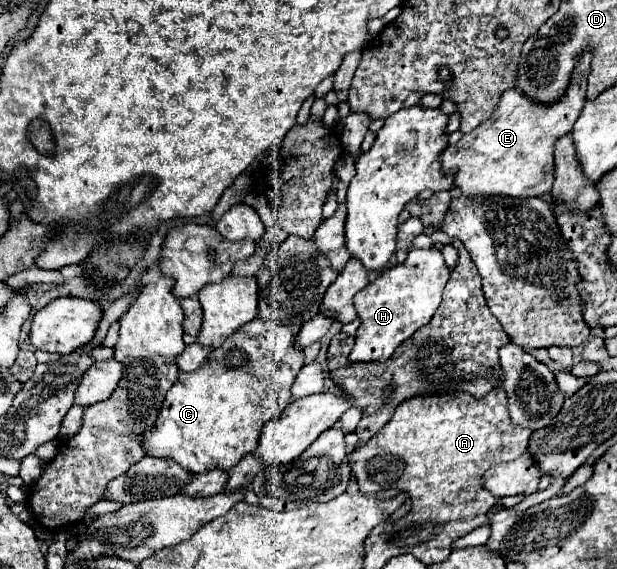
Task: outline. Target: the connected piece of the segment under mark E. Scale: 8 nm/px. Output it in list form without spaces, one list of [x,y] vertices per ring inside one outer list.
[[[584,54],[578,66],[572,72],[572,82],[556,104],[542,106],[536,102],[526,102],[518,90],[506,90],[506,94],[500,96],[498,106],[492,112],[492,118],[474,128],[470,134],[464,134],[456,144],[450,144],[440,154],[442,172],[454,172],[454,186],[462,190],[462,196],[474,198],[478,194],[482,196],[510,196],[510,198],[528,198],[528,196],[544,196],[550,192],[550,186],[554,182],[554,142],[570,132],[570,126],[574,124],[574,118],[582,112],[584,98],[586,98],[586,78],[590,70],[590,54]]]

